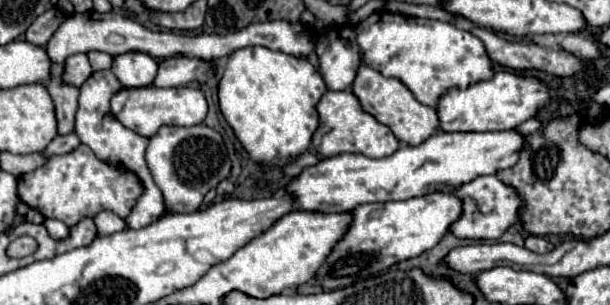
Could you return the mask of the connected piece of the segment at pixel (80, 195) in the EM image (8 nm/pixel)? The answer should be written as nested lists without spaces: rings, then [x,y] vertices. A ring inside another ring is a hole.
[[[80,144],[70,154],[52,156],[44,168],[36,168],[18,178],[20,200],[38,210],[44,218],[62,220],[66,226],[74,226],[82,218],[94,218],[100,210],[110,210],[126,218],[142,192],[144,186],[134,172],[96,158],[86,144]]]

